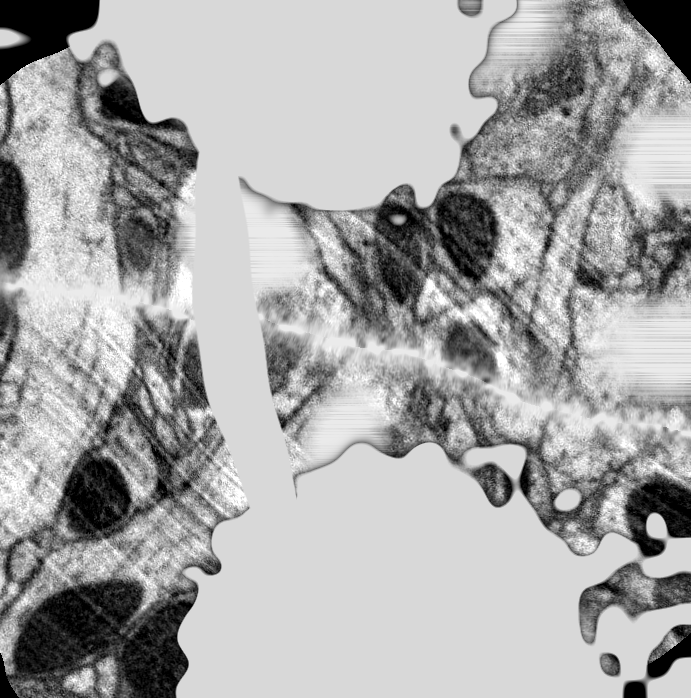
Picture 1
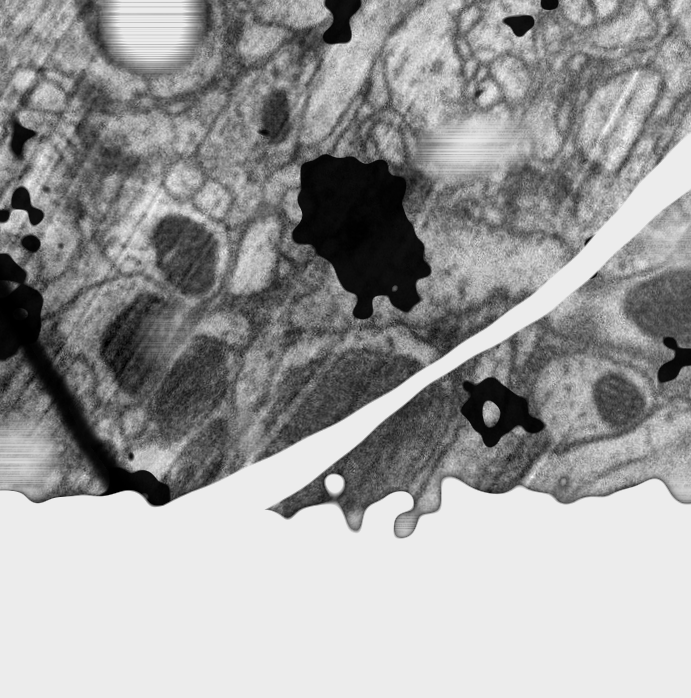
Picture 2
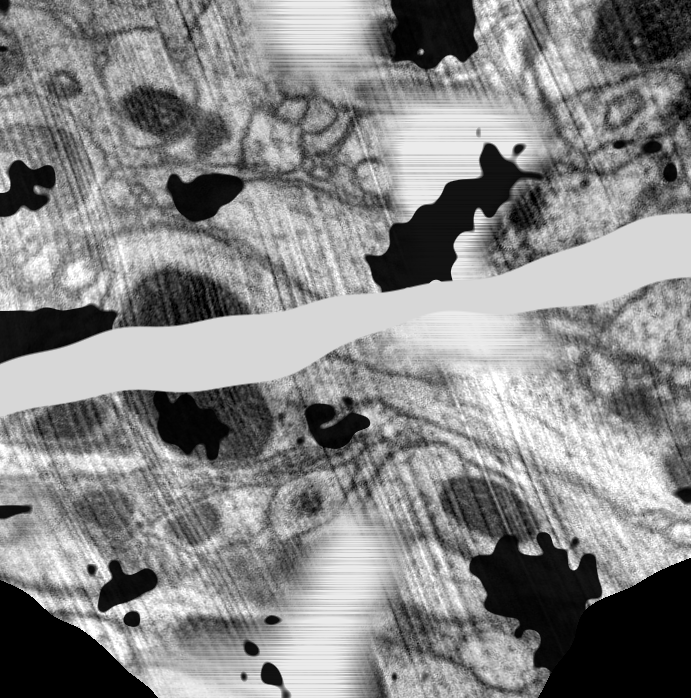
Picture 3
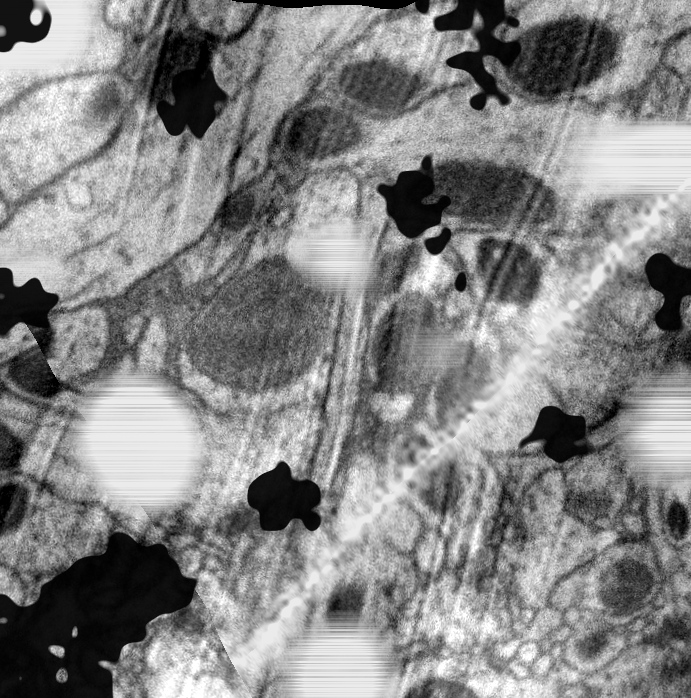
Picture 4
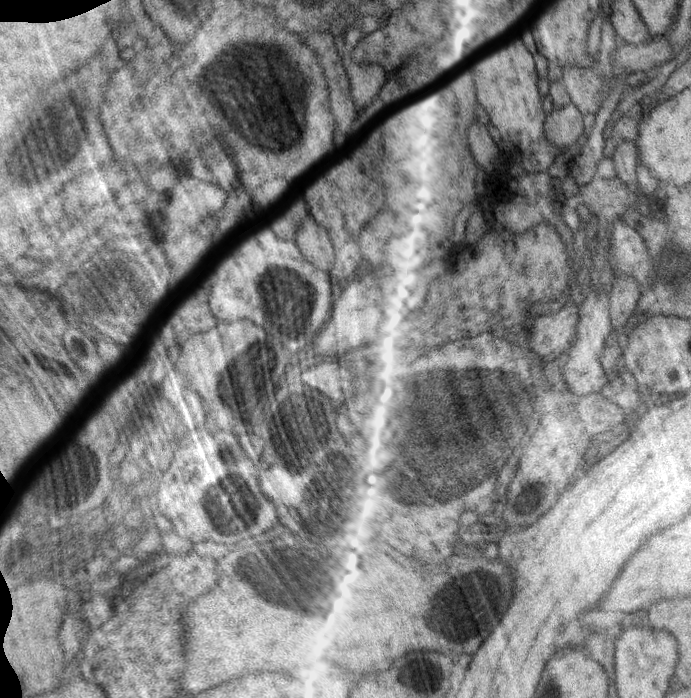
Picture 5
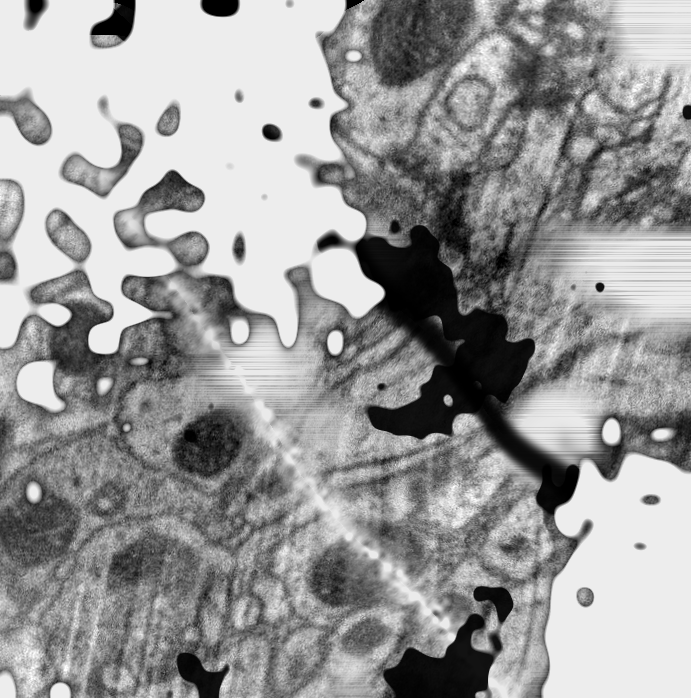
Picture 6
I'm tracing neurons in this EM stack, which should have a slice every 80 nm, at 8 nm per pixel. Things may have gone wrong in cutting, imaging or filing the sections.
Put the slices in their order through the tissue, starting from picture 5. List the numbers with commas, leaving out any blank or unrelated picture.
5, 2, 4, 1, 6, 3

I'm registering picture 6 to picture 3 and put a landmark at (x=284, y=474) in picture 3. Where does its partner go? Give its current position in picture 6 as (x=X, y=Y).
(x=467, y=544)

